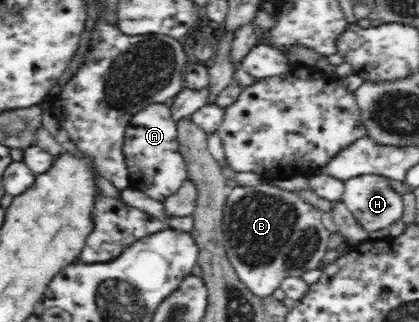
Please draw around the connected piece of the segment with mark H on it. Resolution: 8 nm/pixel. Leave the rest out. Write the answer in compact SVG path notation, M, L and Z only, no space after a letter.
M384 175L345 180L342 201L368 233L388 228L403 215L402 195L392 189Z

